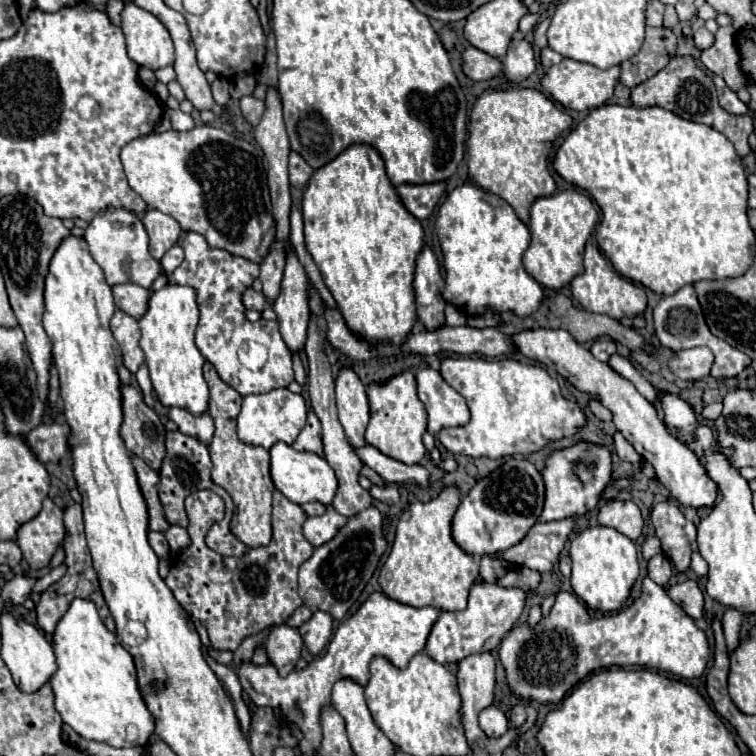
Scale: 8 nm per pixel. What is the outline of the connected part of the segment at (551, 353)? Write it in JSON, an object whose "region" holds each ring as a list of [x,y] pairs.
{"region":[[[526,330],[512,336],[512,342],[518,346],[518,352],[526,358],[538,360],[548,368],[554,368],[560,376],[568,378],[578,390],[596,396],[612,414],[616,428],[624,434],[624,438],[634,446],[638,454],[642,454],[656,470],[658,480],[670,490],[670,494],[686,508],[712,508],[718,498],[718,486],[708,476],[700,458],[676,440],[666,426],[660,422],[656,408],[618,372],[614,372],[606,362],[592,358],[592,354],[580,346],[566,330]]]}

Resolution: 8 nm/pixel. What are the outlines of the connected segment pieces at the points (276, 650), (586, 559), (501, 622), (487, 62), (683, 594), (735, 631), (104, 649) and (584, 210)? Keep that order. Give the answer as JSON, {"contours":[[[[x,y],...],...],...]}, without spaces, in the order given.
{"contours":[[[[288,624],[274,626],[264,642],[268,660],[278,668],[278,672],[282,676],[288,676],[294,670],[294,666],[300,658],[302,646],[304,646],[304,642],[302,642],[298,628],[292,628]]],[[[596,526],[578,534],[570,544],[572,560],[572,590],[590,608],[598,612],[616,612],[630,596],[630,588],[638,578],[638,554],[636,546],[624,534]]],[[[482,582],[482,584],[474,584],[470,590],[470,598],[468,598],[468,608],[462,612],[440,612],[438,620],[434,622],[426,648],[424,652],[448,666],[448,664],[458,664],[460,660],[464,660],[470,654],[482,654],[482,652],[492,652],[502,638],[510,632],[510,628],[518,622],[522,610],[524,610],[524,602],[526,602],[526,594],[522,590],[504,590],[502,586],[490,584],[490,582]]],[[[466,46],[462,52],[462,72],[470,80],[490,80],[500,74],[500,60],[476,50],[474,46]]],[[[686,580],[686,582],[682,582],[682,584],[670,586],[670,588],[668,588],[668,596],[670,596],[688,616],[692,616],[694,620],[702,618],[702,612],[704,612],[704,594],[702,594],[698,582]]],[[[732,608],[726,610],[724,620],[722,620],[722,628],[724,628],[728,652],[734,652],[740,644],[740,622],[742,622],[742,614],[738,610],[732,610]]],[[[76,598],[56,626],[52,638],[58,672],[50,678],[56,694],[56,710],[62,720],[82,738],[110,744],[114,748],[146,746],[154,736],[150,714],[140,688],[132,656],[122,648],[100,620],[92,602]]],[[[578,190],[556,192],[548,198],[538,198],[530,210],[530,234],[532,242],[524,254],[526,272],[544,288],[560,290],[570,284],[570,280],[584,272],[582,254],[584,246],[598,222],[598,212],[592,200]]]]}

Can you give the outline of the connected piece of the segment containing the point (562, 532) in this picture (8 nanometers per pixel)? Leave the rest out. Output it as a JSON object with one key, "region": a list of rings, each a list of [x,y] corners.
{"region":[[[578,516],[564,518],[558,522],[536,522],[518,544],[494,554],[492,558],[506,560],[510,566],[550,572],[558,562],[558,556],[564,550],[576,522]]]}

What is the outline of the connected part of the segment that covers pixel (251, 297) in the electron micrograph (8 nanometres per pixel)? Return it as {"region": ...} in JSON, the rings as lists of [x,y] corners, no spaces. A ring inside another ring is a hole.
{"region":[[[246,288],[246,290],[244,290],[242,302],[244,302],[244,306],[246,306],[248,310],[258,310],[258,312],[262,312],[262,310],[268,308],[268,302],[266,302],[266,298],[262,296],[262,292],[256,292],[256,290],[252,290],[252,288]]]}

